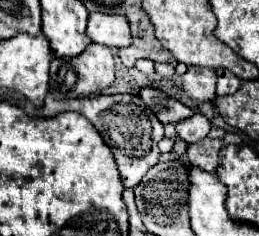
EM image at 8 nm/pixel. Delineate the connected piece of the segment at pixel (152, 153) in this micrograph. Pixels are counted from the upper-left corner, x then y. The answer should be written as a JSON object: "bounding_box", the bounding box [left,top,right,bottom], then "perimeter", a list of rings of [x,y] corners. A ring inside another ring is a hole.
{"bounding_box":[40,94,164,188],"perimeter":[[[48,94],[44,108],[40,110],[40,116],[52,118],[52,116],[56,116],[60,112],[68,112],[68,110],[74,110],[74,112],[80,112],[82,116],[86,116],[94,124],[94,128],[100,132],[104,142],[114,152],[114,158],[116,158],[116,164],[120,170],[120,178],[126,188],[138,186],[140,180],[144,178],[144,174],[158,162],[158,156],[160,156],[158,142],[164,136],[164,126],[154,116],[154,112],[148,110],[148,106],[144,106],[144,102],[140,102],[138,96],[130,96],[130,94],[104,96],[104,94],[100,94],[100,98],[54,100]]]}

